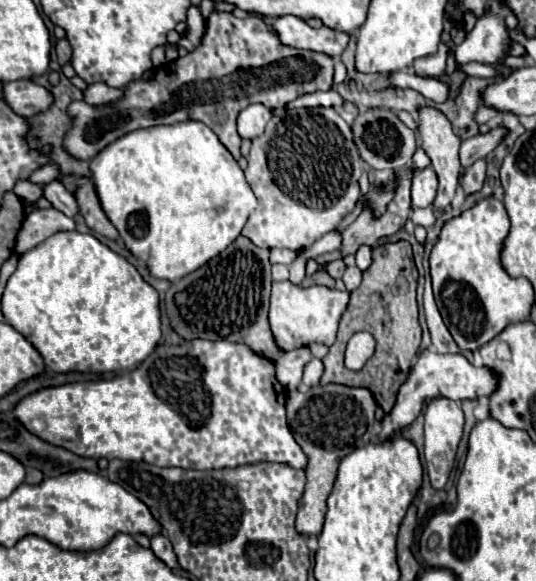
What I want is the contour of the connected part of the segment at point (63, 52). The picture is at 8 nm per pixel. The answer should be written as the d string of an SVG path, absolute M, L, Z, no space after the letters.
M58 39L54 49L56 49L56 55L58 55L58 63L60 63L60 65L66 65L66 63L70 61L70 57L72 57L72 49L70 49L70 43L68 43L66 39Z

